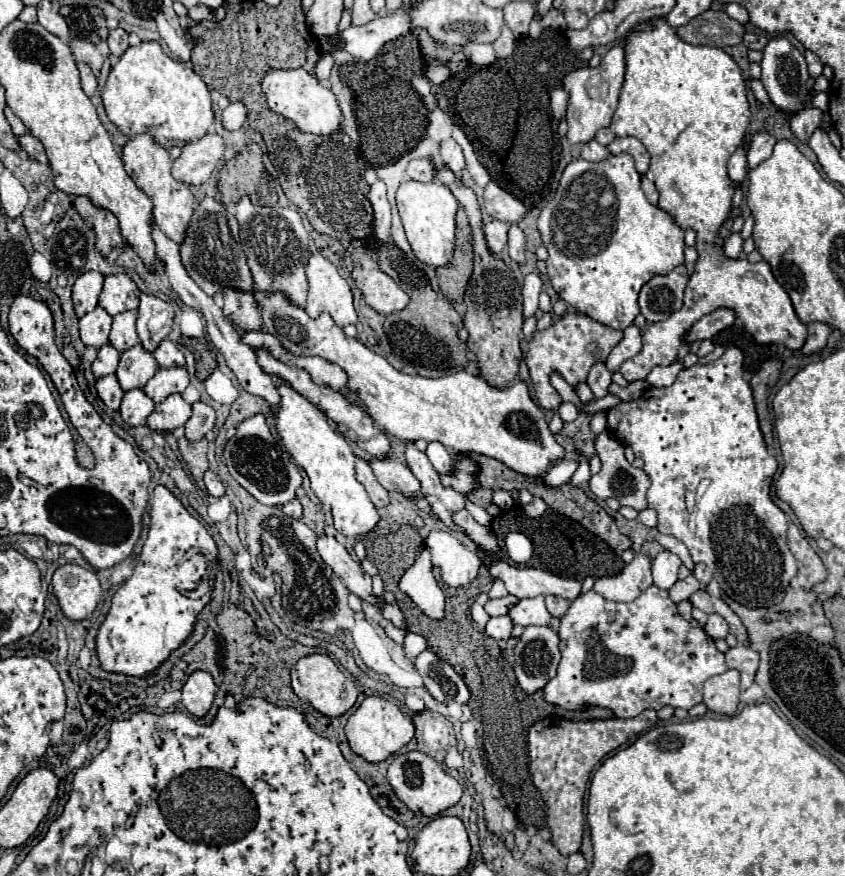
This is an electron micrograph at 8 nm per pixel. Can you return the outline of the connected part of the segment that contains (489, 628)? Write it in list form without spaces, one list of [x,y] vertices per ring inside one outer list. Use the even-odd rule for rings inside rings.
[[[500,616],[500,618],[490,618],[486,624],[486,634],[496,638],[496,640],[508,640],[512,636],[514,622],[510,616]]]

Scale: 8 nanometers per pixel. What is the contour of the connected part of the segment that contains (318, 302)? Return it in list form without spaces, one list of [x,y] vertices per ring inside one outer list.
[[[320,252],[312,254],[306,266],[306,276],[310,284],[306,304],[308,316],[316,318],[320,312],[328,312],[340,328],[356,322],[352,290],[330,260],[326,260]]]

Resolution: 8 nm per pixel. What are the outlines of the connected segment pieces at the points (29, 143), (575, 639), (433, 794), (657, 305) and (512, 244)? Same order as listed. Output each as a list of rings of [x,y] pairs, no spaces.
[[[24,134],[24,136],[18,138],[18,142],[20,142],[20,146],[26,150],[26,154],[30,158],[34,158],[34,160],[38,160],[42,164],[48,164],[46,150],[44,150],[44,146],[42,146],[42,142],[38,138],[34,138],[32,134]]]
[[[654,584],[634,602],[610,602],[594,590],[580,594],[560,622],[560,652],[562,660],[556,678],[544,686],[544,700],[566,710],[578,710],[584,704],[610,708],[618,718],[634,718],[642,710],[660,710],[664,706],[690,710],[702,702],[702,684],[726,672],[724,654],[714,644],[706,642],[702,628],[692,628],[676,610],[666,590]]]
[[[408,752],[394,758],[388,766],[388,782],[396,796],[412,810],[424,816],[436,816],[446,808],[454,806],[462,796],[462,786],[456,778],[452,778],[432,756],[424,752]]]
[[[676,266],[666,276],[654,276],[640,290],[640,310],[648,322],[666,320],[682,308],[682,296],[688,282],[686,266]]]
[[[512,224],[508,232],[508,248],[510,248],[510,258],[518,264],[526,264],[526,254],[524,254],[524,234],[522,230]]]

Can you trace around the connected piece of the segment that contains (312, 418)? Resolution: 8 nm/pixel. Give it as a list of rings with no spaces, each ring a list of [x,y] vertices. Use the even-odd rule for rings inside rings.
[[[278,384],[280,406],[276,408],[276,430],[288,454],[302,466],[310,478],[314,494],[322,504],[330,504],[334,528],[350,538],[362,538],[376,528],[378,512],[370,502],[364,486],[354,476],[354,452],[326,420],[326,416],[288,384]]]

